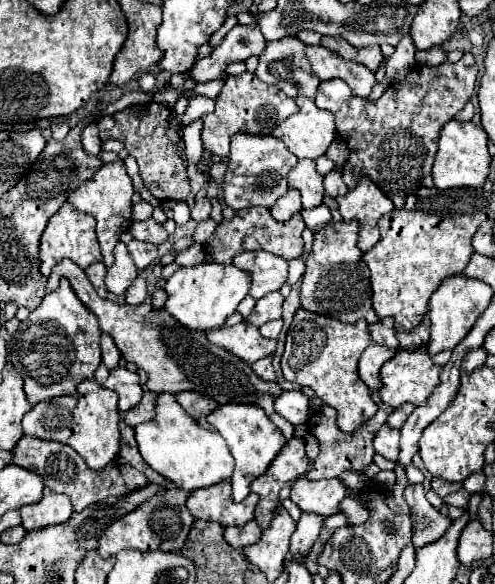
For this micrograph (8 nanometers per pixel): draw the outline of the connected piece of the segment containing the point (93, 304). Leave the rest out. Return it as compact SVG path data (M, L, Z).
M61 260L53 268L47 280L47 288L55 290L59 286L59 278L63 276L71 282L79 300L97 316L101 330L115 340L123 358L127 362L133 362L139 370L147 372L149 390L169 392L169 394L193 390L193 392L213 398L217 404L231 404L231 402L257 404L257 398L261 394L271 394L273 398L281 396L283 390L277 382L261 380L247 362L233 356L231 352L217 348L205 338L205 334L189 332L187 328L177 326L171 316L165 316L165 310L153 310L151 304L139 304L139 306L121 304L119 306L111 300L99 298L97 292L93 292L93 286L89 284L85 272L71 260Z

